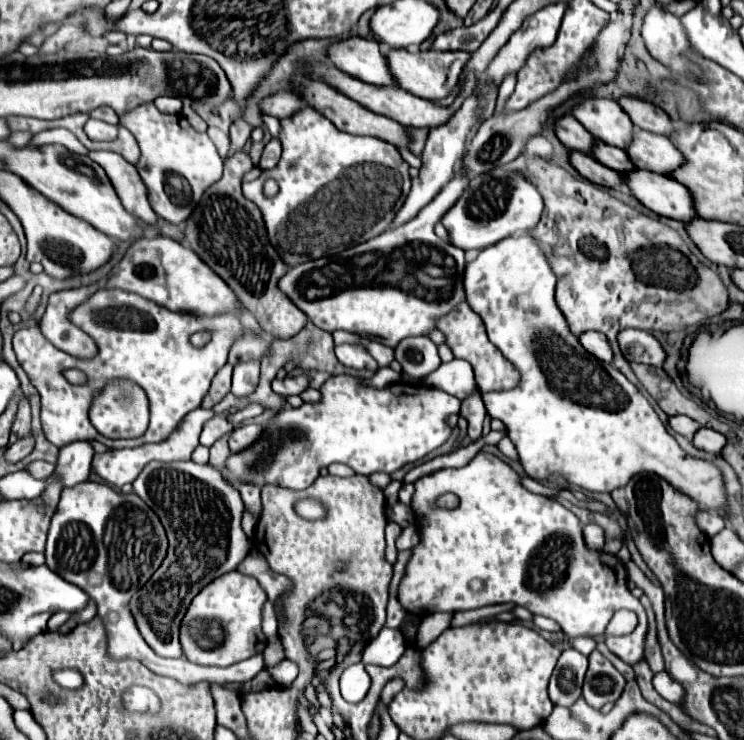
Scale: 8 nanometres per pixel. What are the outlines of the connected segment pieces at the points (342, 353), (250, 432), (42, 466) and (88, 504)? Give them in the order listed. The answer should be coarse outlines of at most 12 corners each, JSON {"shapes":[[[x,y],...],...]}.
{"shapes":[[[335,346],[339,362],[349,368],[379,370],[363,346]],[[259,424],[235,428],[229,436],[231,452],[255,442]],[[41,460],[29,464],[27,470],[37,478],[51,476],[55,466]],[[85,482],[61,492],[47,568],[97,602],[113,660],[183,684],[243,684],[229,668],[161,658],[127,602],[167,556],[139,496]]]}

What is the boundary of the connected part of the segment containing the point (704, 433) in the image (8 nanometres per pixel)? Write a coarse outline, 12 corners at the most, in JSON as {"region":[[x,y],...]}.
{"region":[[701,428],[693,444],[705,452],[721,454],[727,438],[711,428]]}

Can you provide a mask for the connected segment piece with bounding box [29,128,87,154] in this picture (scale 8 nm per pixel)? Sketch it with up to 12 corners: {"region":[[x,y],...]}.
{"region":[[65,128],[35,134],[29,146],[63,144],[71,152],[87,154],[87,148]]}

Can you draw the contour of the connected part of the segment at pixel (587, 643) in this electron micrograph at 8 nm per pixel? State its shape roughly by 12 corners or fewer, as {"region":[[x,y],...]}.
{"region":[[571,638],[575,650],[589,656],[595,648],[593,638]]}

